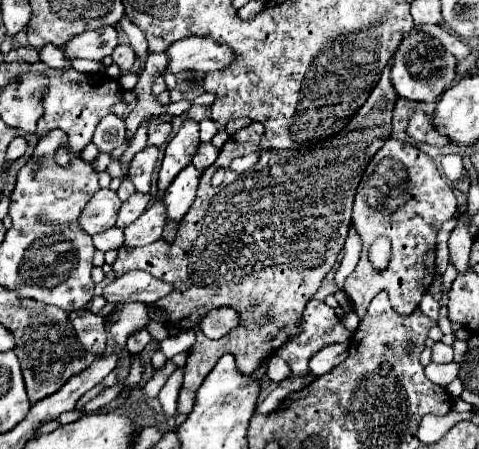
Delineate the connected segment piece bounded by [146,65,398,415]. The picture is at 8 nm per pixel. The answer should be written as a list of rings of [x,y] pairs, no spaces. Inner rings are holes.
[[[386,65],[368,101],[360,107],[360,111],[338,135],[298,151],[262,151],[260,161],[252,169],[244,173],[234,173],[228,167],[230,161],[234,157],[248,155],[258,149],[262,125],[252,121],[250,125],[236,131],[224,143],[214,165],[210,165],[202,173],[196,199],[178,225],[176,241],[162,243],[160,251],[156,249],[146,257],[146,271],[150,275],[166,283],[174,283],[174,291],[158,299],[158,303],[154,303],[154,307],[158,307],[164,313],[164,325],[176,329],[180,327],[184,331],[192,329],[196,333],[196,343],[190,349],[184,365],[184,381],[176,413],[188,415],[192,411],[198,387],[224,353],[232,353],[238,357],[236,367],[242,375],[252,375],[270,355],[278,351],[278,347],[282,347],[282,343],[286,343],[286,339],[290,339],[290,335],[294,335],[294,331],[298,331],[298,319],[302,319],[306,303],[314,297],[314,293],[322,285],[322,279],[334,267],[336,257],[344,247],[344,239],[352,225],[350,213],[356,187],[362,179],[368,161],[376,155],[376,151],[386,143],[386,139],[392,133],[390,121],[396,101],[398,95],[394,91],[394,85],[390,83],[390,65]],[[218,167],[226,169],[226,177],[222,185],[212,187],[210,179]],[[218,307],[232,307],[238,313],[240,323],[228,335],[220,339],[208,339],[200,329],[200,321],[206,317],[206,313],[210,313],[210,309]],[[262,309],[270,311],[270,319],[256,319],[262,313]]]

